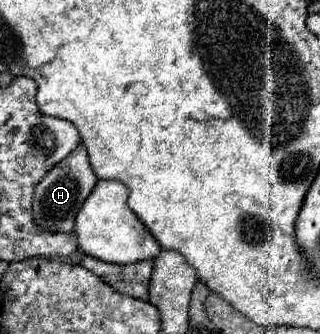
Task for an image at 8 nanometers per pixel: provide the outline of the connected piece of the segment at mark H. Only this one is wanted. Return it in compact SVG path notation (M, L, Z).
M77 146L67 158L59 162L59 166L51 168L47 176L37 184L35 198L33 198L33 216L37 224L45 230L53 232L71 232L75 226L75 216L85 202L85 198L91 194L91 190L97 184L97 176L93 174L89 166L89 158L85 152L85 146Z

